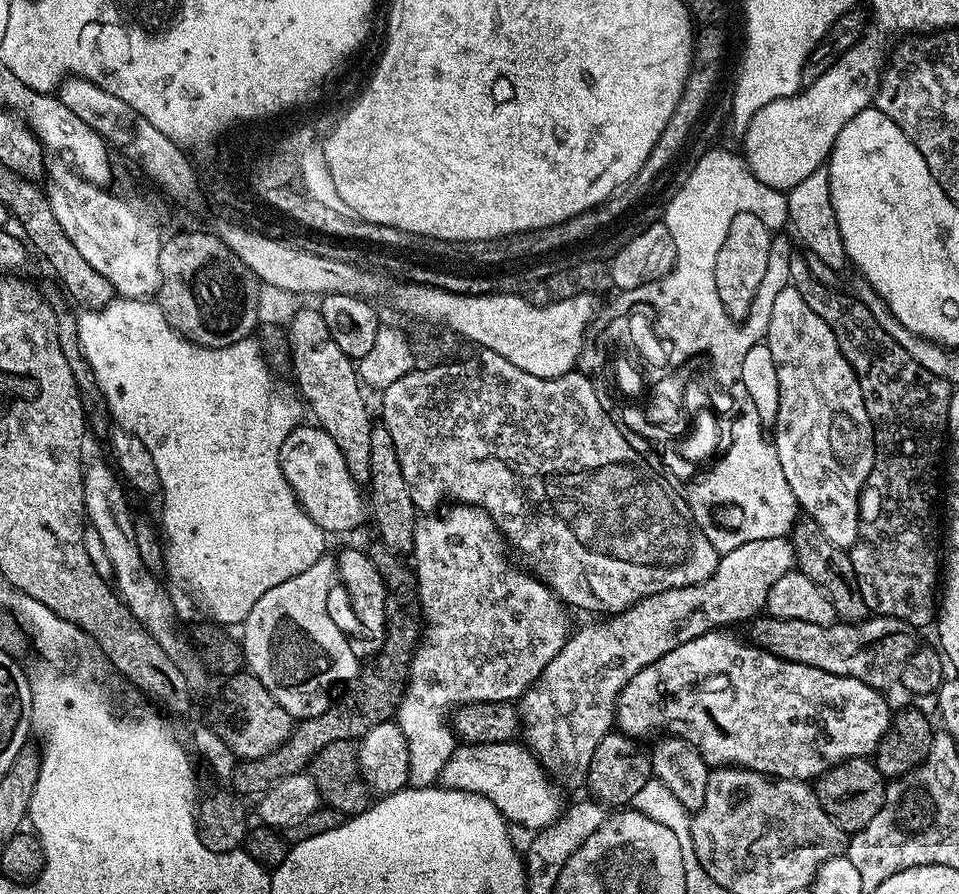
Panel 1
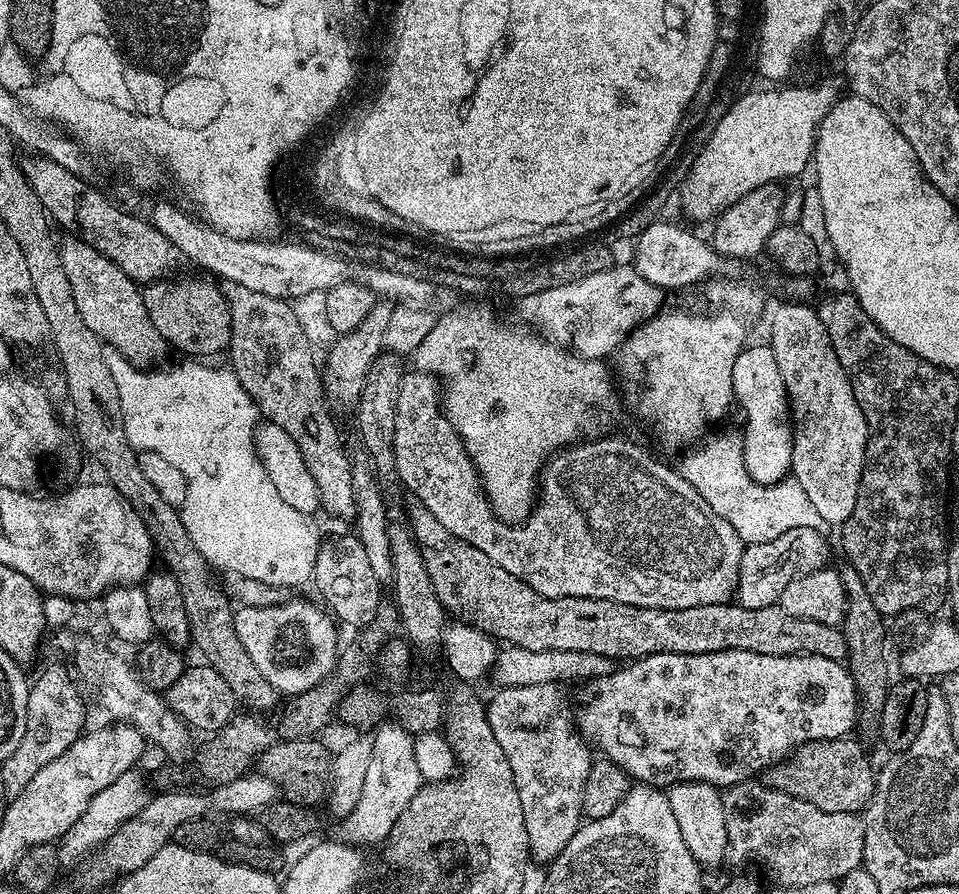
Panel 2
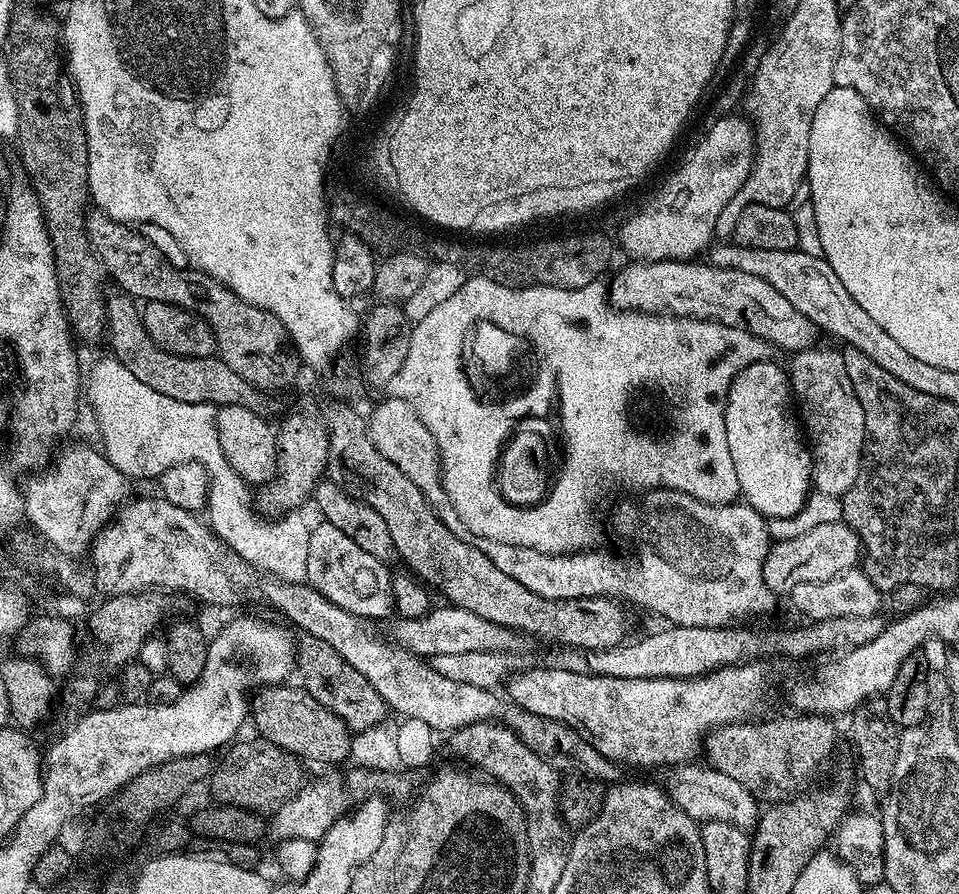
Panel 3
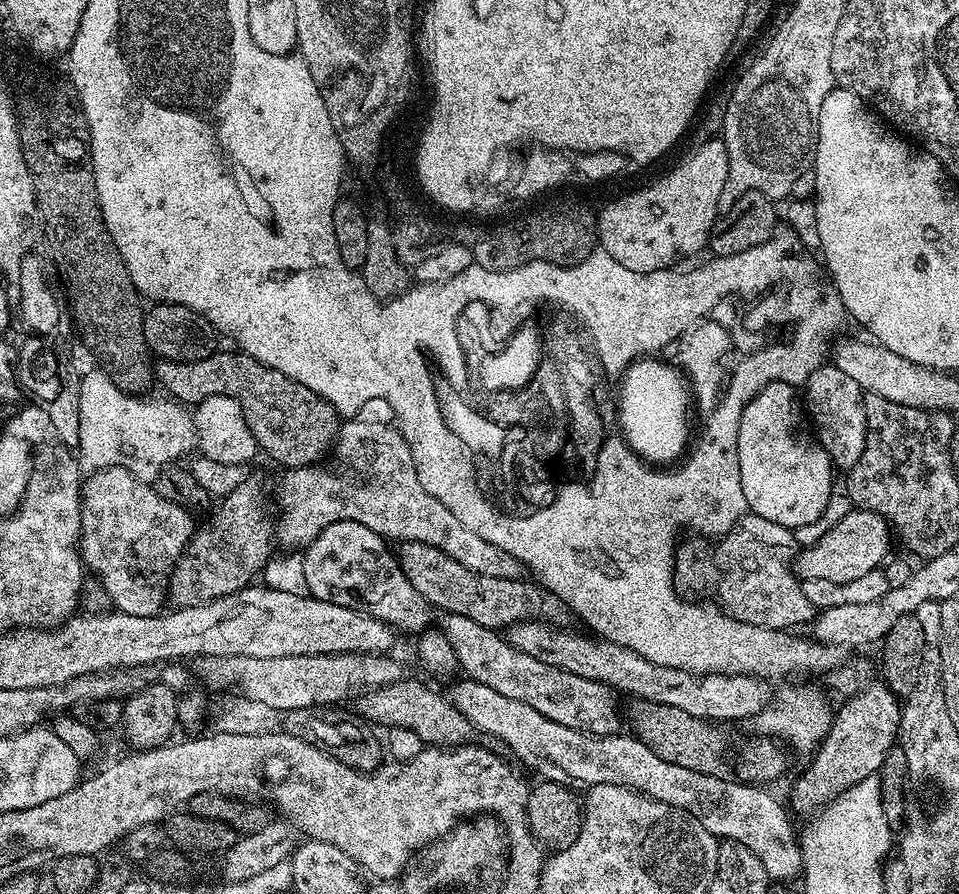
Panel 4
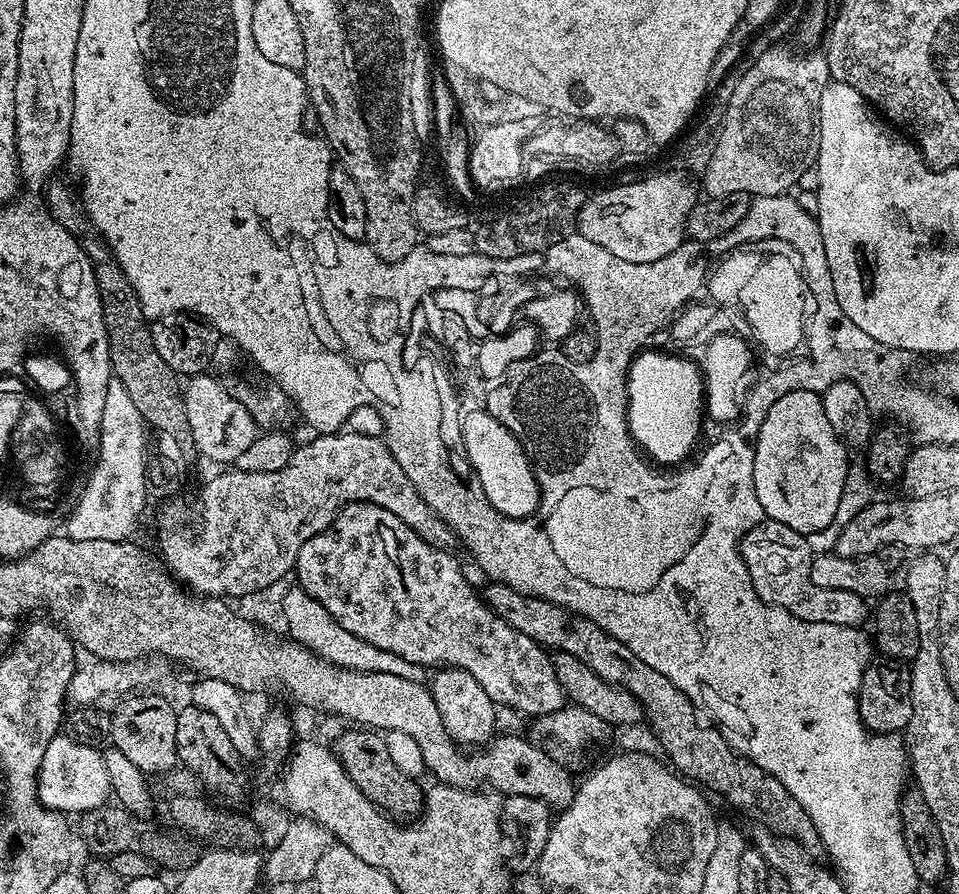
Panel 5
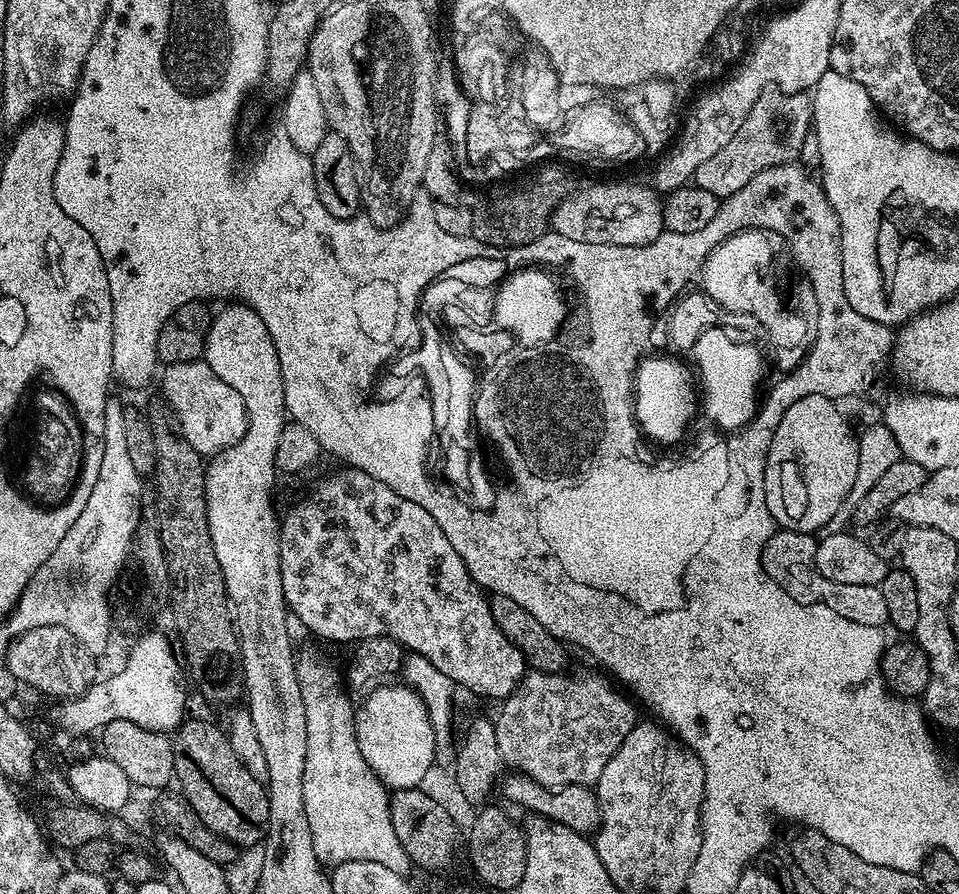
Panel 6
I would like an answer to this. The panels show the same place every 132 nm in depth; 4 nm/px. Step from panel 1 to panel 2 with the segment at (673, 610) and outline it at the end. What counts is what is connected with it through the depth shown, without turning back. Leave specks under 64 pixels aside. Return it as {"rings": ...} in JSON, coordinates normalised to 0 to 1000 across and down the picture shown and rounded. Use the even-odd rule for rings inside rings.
{"rings":[[[832,588],[832,593],[820,593],[820,597],[803,602],[803,606],[779,610],[774,620],[766,670],[779,680],[812,676],[815,660],[820,660],[820,655],[828,651],[828,647],[849,642],[849,638],[864,630],[863,609],[859,602],[859,595],[849,593],[845,588]],[[583,764],[521,770],[507,787],[511,817],[532,852],[536,879],[544,893],[553,957],[559,964],[579,962],[604,928],[607,884],[619,852],[618,838],[587,792],[584,771]]]}

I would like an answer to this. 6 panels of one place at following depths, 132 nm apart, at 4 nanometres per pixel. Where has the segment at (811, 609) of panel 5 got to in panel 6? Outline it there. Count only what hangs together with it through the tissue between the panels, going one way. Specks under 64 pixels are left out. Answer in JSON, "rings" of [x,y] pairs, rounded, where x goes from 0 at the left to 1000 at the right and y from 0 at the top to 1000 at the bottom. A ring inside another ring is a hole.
{"rings":[[[811,593],[801,603],[795,615],[792,632],[803,647],[811,651],[824,669],[834,676],[860,676],[865,682],[878,687],[886,696],[896,696],[899,700],[911,700],[916,704],[923,701],[926,688],[920,673],[920,664],[914,655],[882,655],[874,651],[865,651],[865,647],[857,647],[851,640],[852,601],[846,595],[824,595]]]}

